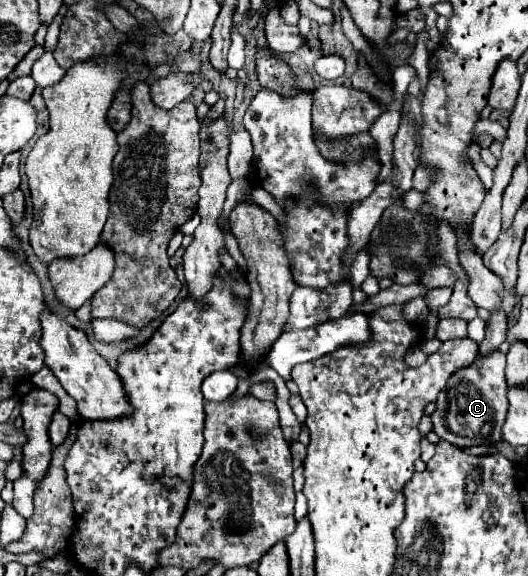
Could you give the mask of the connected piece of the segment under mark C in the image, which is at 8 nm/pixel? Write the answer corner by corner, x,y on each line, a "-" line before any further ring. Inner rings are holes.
493,350
477,356
473,364
459,368
451,374
445,390
437,396
437,410
433,412
433,432
455,446
469,448
481,444
493,444
501,440
501,426
507,414
507,378
505,378
505,354

